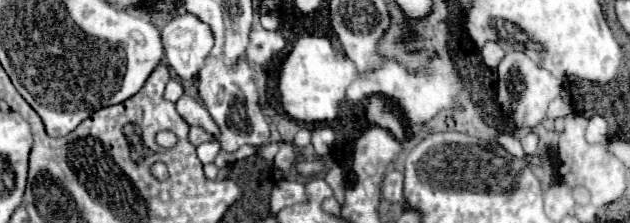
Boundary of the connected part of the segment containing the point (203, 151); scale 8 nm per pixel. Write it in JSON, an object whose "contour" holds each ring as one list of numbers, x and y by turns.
{"contour":[[205,142,205,144,197,146,197,156,199,156,199,160,203,164,209,164,209,162,215,160,215,156,217,156,219,150,221,150,221,146,217,142]]}

